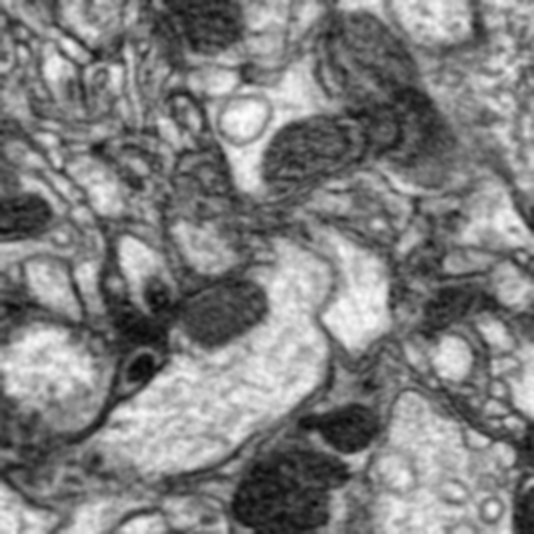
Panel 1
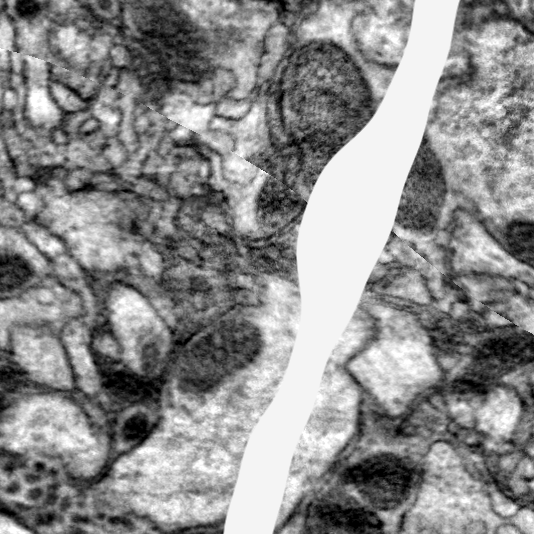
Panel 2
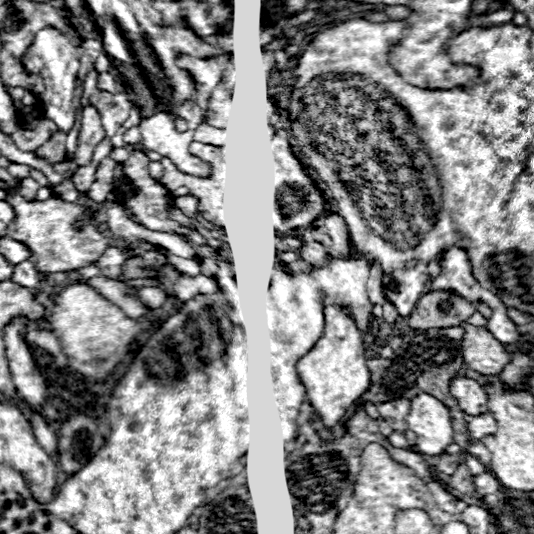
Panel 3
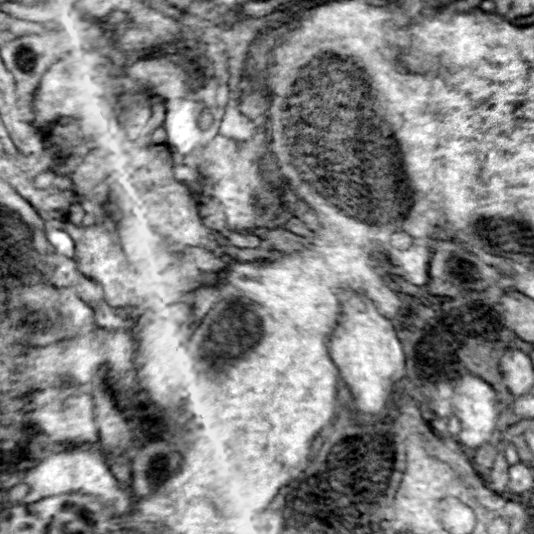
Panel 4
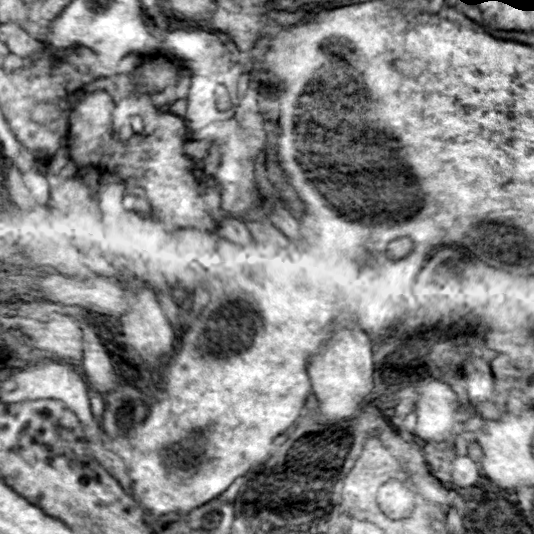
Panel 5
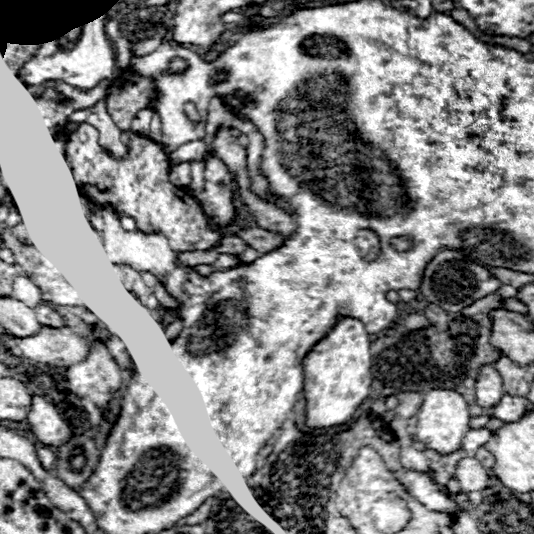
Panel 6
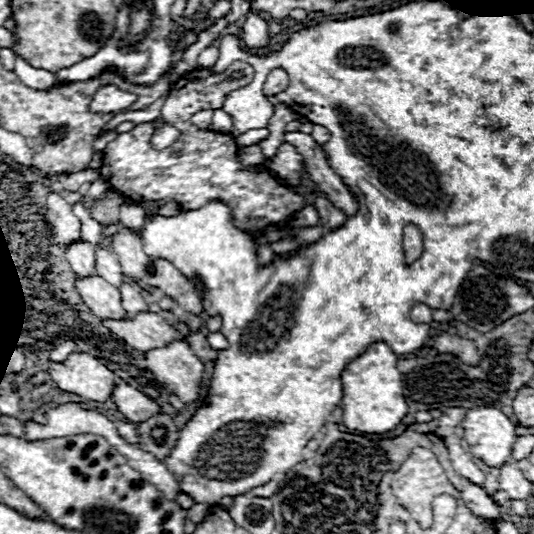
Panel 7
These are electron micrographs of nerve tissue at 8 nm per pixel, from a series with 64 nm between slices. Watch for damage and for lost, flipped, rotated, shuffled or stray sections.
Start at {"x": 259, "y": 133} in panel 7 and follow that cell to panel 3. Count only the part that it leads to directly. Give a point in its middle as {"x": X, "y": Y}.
{"x": 284, "y": 196}

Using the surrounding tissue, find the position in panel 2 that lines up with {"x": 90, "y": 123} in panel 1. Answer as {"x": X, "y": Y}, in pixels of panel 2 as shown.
{"x": 69, "y": 168}

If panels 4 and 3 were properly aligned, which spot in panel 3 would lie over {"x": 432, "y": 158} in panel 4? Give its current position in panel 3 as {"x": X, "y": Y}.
{"x": 464, "y": 175}

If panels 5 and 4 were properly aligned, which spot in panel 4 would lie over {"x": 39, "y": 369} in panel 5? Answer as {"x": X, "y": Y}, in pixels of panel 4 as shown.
{"x": 52, "y": 465}

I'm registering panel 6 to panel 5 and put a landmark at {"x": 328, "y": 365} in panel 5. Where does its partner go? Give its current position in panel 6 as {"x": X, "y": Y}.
{"x": 321, "y": 356}

